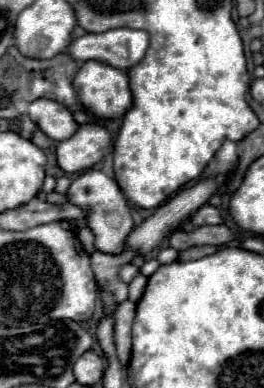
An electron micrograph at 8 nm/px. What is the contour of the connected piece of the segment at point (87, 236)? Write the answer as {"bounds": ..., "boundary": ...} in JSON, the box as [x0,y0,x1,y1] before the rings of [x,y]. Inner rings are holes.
{"bounds":[77,226,97,254],"boundary":[[[83,226],[83,228],[79,228],[79,232],[77,232],[77,238],[79,238],[79,242],[83,244],[83,248],[91,254],[91,252],[95,252],[97,248],[95,248],[95,234],[87,228],[87,226]]]}

